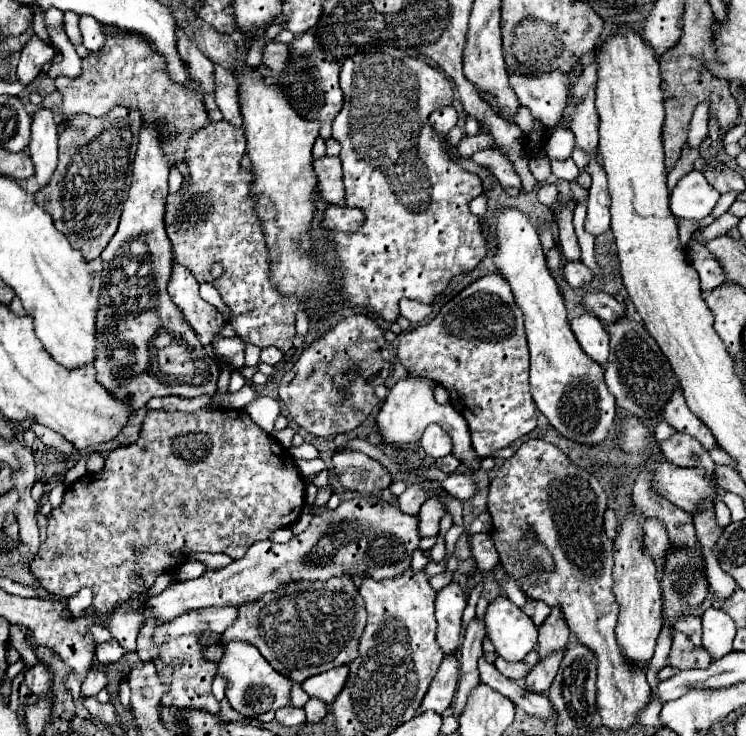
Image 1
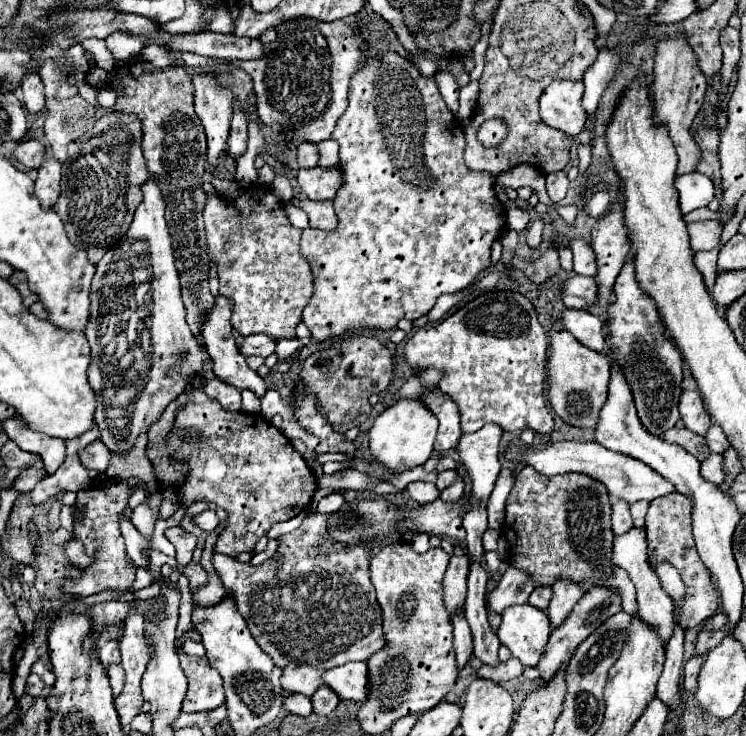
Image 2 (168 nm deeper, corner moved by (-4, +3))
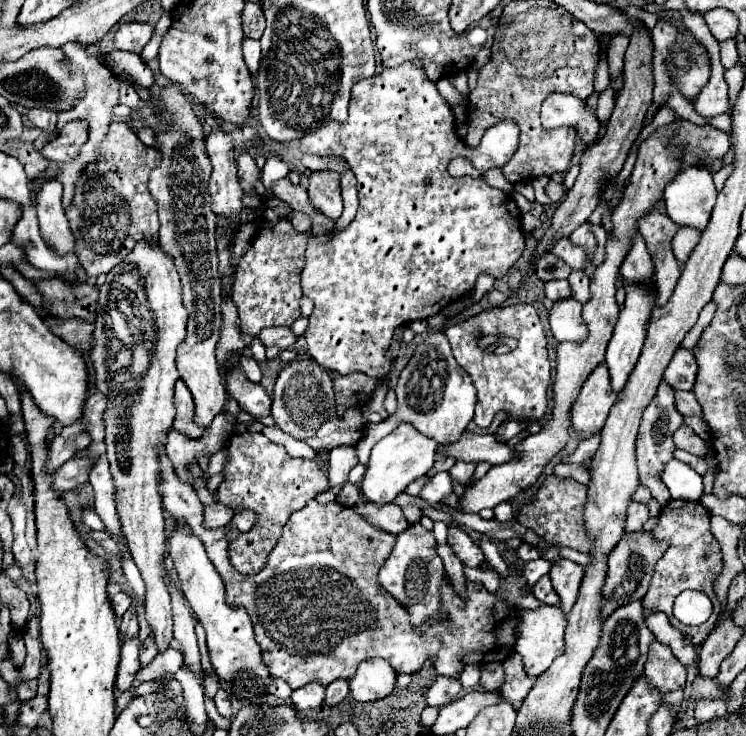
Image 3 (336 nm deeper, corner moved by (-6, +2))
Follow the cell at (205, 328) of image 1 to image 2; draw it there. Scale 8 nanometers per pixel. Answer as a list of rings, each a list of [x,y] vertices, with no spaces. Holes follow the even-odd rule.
[[[218,295],[218,297],[216,297],[216,307],[212,309],[210,317],[206,317],[204,327],[202,327],[204,347],[206,347],[206,351],[210,353],[212,371],[214,371],[214,375],[216,375],[220,381],[224,381],[224,383],[228,383],[228,385],[234,385],[234,387],[240,389],[240,391],[242,391],[242,389],[250,389],[250,391],[260,399],[260,397],[266,393],[266,383],[264,383],[264,379],[262,379],[256,371],[252,371],[252,369],[246,365],[244,355],[240,353],[240,349],[238,349],[238,345],[236,345],[236,341],[234,341],[234,335],[232,335],[230,315],[232,315],[232,305],[230,305],[230,301],[228,301],[226,297]]]

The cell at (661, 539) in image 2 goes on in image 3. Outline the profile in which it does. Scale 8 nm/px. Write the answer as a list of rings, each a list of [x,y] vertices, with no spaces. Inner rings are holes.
[[[670,500],[662,508],[662,512],[658,516],[658,524],[656,524],[656,528],[650,534],[656,540],[666,540],[668,542],[668,550],[656,562],[656,572],[652,574],[650,588],[648,588],[646,596],[642,598],[644,610],[646,612],[664,612],[668,616],[668,620],[672,622],[672,626],[680,628],[684,634],[690,634],[694,646],[698,646],[712,632],[712,628],[714,628],[714,624],[718,620],[718,614],[720,614],[720,602],[718,602],[718,596],[714,592],[714,580],[722,574],[724,562],[722,562],[720,544],[716,542],[716,538],[710,532],[710,512],[700,502]],[[684,590],[700,590],[712,600],[714,612],[704,624],[700,624],[700,626],[686,626],[686,624],[682,624],[682,622],[678,622],[674,618],[674,614],[672,614],[674,598],[680,592],[684,592]]]

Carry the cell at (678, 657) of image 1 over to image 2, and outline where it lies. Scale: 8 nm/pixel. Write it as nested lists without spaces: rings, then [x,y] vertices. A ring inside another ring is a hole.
[[[726,627],[718,629],[718,631],[700,631],[698,641],[696,641],[694,655],[702,655],[702,653],[706,653],[706,651],[714,649],[714,647],[724,639],[724,635],[726,635],[726,633],[728,633],[728,629],[726,629]]]

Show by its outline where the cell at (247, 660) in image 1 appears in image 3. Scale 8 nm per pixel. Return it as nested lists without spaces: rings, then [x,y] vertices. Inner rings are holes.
[[[174,528],[170,532],[168,554],[174,560],[174,568],[178,572],[178,580],[180,580],[184,598],[188,600],[194,616],[202,622],[206,630],[208,656],[210,656],[210,664],[216,670],[218,678],[228,682],[230,692],[242,704],[266,704],[268,684],[272,678],[268,674],[268,666],[264,666],[262,650],[254,640],[250,616],[246,614],[242,606],[228,606],[224,582],[220,574],[214,570],[212,562],[208,560],[204,544],[196,536],[188,534],[188,530]]]

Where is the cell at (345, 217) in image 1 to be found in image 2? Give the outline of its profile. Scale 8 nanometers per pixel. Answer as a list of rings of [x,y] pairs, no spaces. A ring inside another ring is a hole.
[[[292,199],[296,207],[300,207],[314,229],[334,229],[338,219],[332,207],[332,201],[310,201],[310,199]]]

